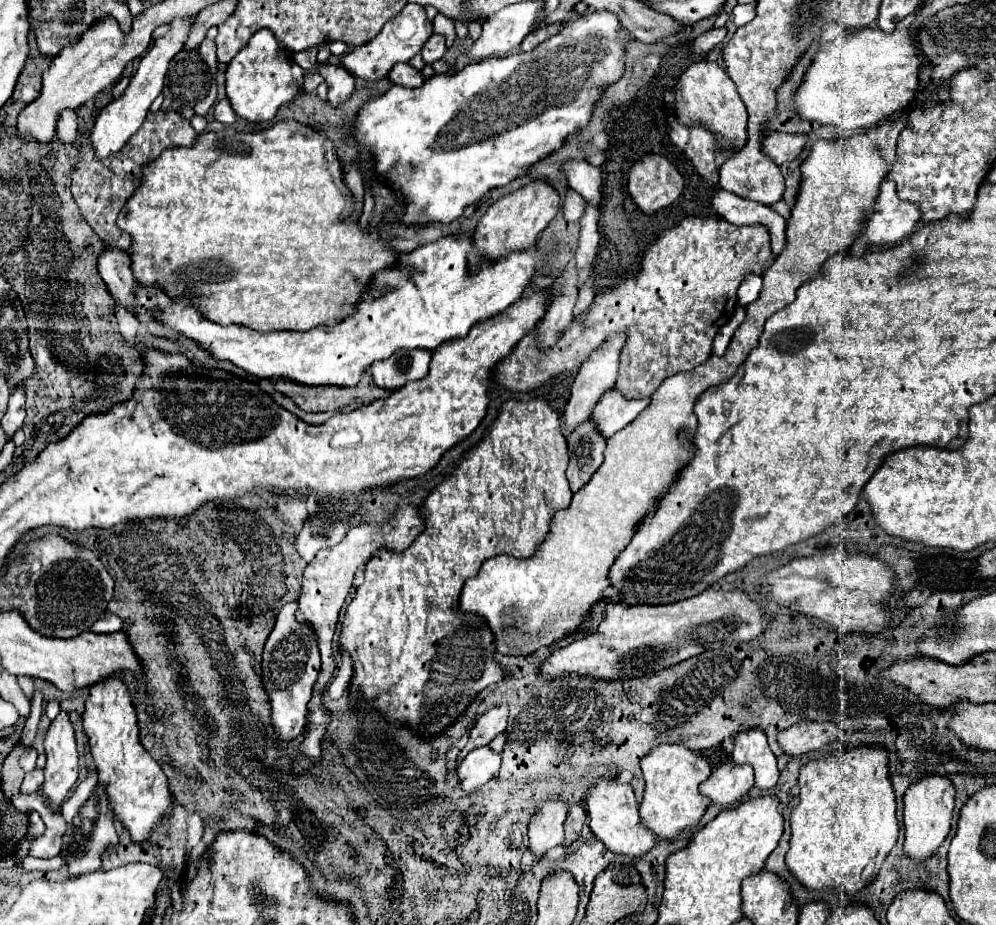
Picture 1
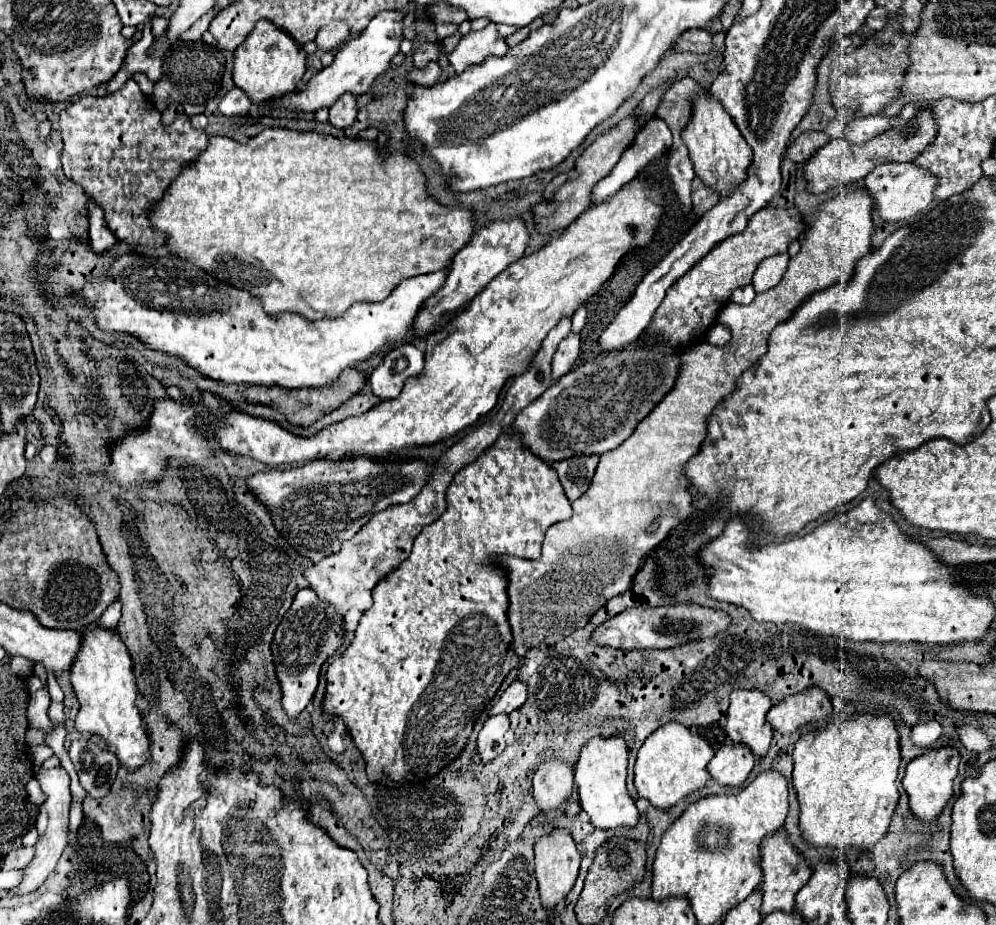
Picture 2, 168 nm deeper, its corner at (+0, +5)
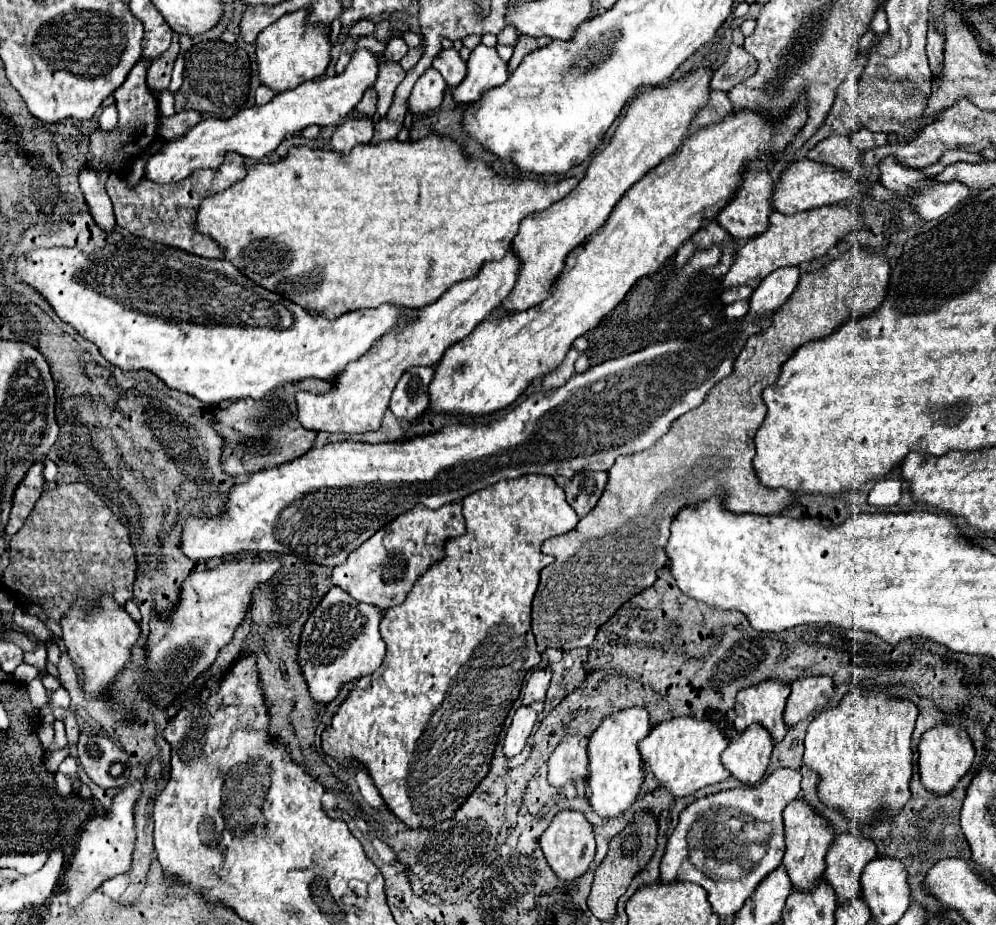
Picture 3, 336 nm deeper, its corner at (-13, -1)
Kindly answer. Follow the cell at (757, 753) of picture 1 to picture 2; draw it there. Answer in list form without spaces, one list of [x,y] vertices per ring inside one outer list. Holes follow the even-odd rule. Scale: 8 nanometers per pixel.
[[[734,690],[726,712],[726,734],[732,742],[742,742],[762,758],[772,740],[772,726],[766,722],[770,698],[760,690]]]

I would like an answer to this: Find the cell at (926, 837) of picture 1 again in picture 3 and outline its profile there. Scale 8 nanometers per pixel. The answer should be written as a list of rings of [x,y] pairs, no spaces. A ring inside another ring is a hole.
[[[935,726],[927,730],[919,742],[919,774],[923,786],[935,796],[947,796],[967,774],[975,758],[973,742],[961,726]]]

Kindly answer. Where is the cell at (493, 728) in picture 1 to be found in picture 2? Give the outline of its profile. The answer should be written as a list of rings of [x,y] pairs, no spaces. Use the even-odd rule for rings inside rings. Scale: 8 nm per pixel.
[[[514,680],[514,682],[506,688],[506,692],[500,696],[500,700],[492,706],[490,716],[492,716],[492,714],[500,714],[500,712],[510,714],[512,710],[520,708],[520,706],[526,702],[526,696],[528,696],[528,686],[526,686],[526,682]]]

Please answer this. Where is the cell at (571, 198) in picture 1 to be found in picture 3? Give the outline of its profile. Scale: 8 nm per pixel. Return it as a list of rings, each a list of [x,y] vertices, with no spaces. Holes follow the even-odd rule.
[[[427,136],[417,142],[399,142],[399,140],[385,140],[379,144],[359,144],[349,154],[337,154],[333,150],[321,150],[321,148],[307,148],[307,146],[293,146],[285,158],[273,164],[251,164],[247,166],[247,176],[233,184],[231,188],[211,194],[201,200],[201,208],[197,212],[195,220],[195,232],[209,236],[223,248],[223,258],[231,262],[235,268],[239,268],[249,280],[255,284],[285,296],[287,300],[299,304],[309,314],[319,314],[331,320],[337,320],[341,314],[359,310],[359,308],[377,308],[383,302],[395,304],[395,306],[407,306],[407,308],[423,308],[437,300],[447,288],[451,288],[455,282],[461,282],[465,278],[473,278],[477,270],[489,262],[499,260],[505,256],[507,248],[511,246],[513,236],[517,234],[519,222],[529,216],[535,210],[543,210],[551,206],[553,202],[565,198],[573,188],[577,186],[577,178],[565,178],[559,182],[539,182],[539,180],[517,180],[517,178],[501,178],[493,174],[483,162],[469,162],[463,158],[459,146],[451,140],[439,138],[439,136]]]

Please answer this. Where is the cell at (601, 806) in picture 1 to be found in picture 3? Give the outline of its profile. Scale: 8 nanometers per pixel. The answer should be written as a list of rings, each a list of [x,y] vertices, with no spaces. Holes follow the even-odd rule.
[[[627,708],[621,710],[601,722],[601,726],[593,732],[589,738],[589,802],[593,806],[593,812],[601,818],[619,818],[623,812],[627,812],[633,802],[637,800],[643,784],[643,768],[641,768],[641,754],[639,754],[639,742],[647,732],[649,726],[649,714],[645,708]]]

